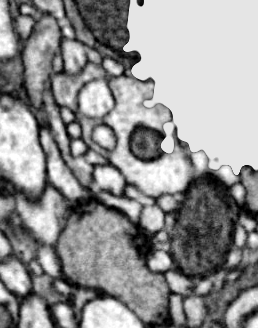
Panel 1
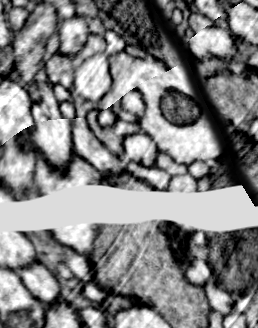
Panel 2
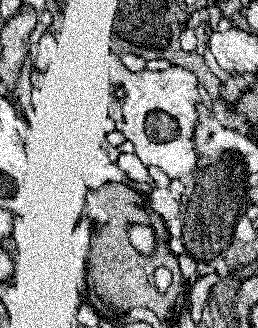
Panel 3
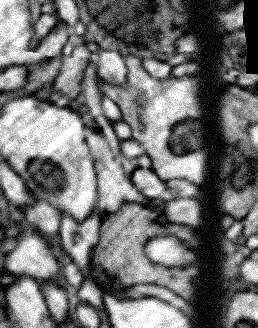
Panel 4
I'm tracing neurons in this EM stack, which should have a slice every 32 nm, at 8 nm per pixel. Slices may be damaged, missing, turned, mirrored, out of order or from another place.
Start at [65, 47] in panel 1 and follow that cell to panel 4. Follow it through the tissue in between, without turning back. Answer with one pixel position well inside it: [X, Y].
[112, 65]

